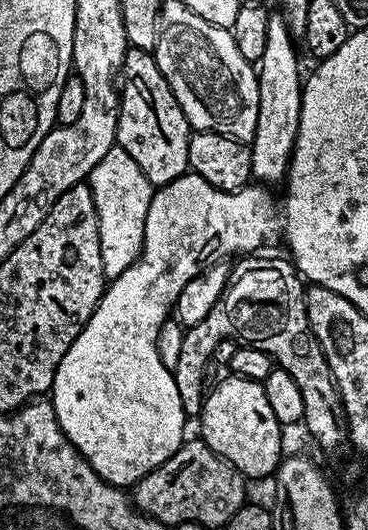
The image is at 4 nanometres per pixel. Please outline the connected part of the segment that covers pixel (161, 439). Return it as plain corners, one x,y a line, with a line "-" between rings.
192,172
183,173
175,180
168,182
166,186
159,186
154,189
153,199
147,208
145,239
141,245
140,256
125,271
116,275
106,285
105,292
101,296
91,320
87,320
83,332
79,332
79,336
73,341
71,348
67,348
67,352
55,372
51,391
53,411
57,417
59,428
67,436
67,440
87,460
87,464
91,464
93,471
105,482
110,482
113,486
122,488
132,487
148,470
154,470
156,466
161,466
163,460
170,458
180,448
183,439
186,437
185,421
187,421
187,415
179,400
179,388
175,388
173,371
167,369
159,356
159,348
157,347
159,332
164,328
165,323
170,321
179,300
179,292
183,292
183,288
187,288
187,284
191,284
191,280
195,280
195,276
202,274
210,263
217,264
222,260
229,260
225,258
231,257
232,254
241,253
241,256
245,256
250,252
260,251
257,249
264,244
265,238
273,238
280,232
281,214
277,211
277,202
265,190
268,189
261,184
250,184
241,187
239,190
220,190
211,184
207,184
207,180
203,180
203,176

